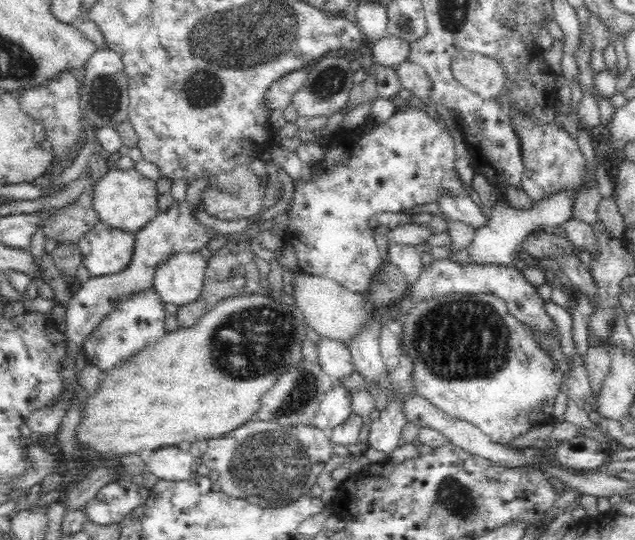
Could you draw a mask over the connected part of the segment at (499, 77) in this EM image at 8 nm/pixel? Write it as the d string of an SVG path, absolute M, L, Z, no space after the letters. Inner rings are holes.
M459 50L450 61L453 77L466 90L485 99L505 91L505 76L500 65L480 53Z

